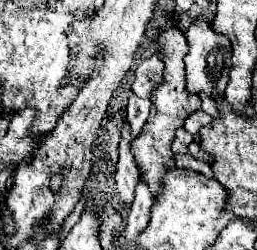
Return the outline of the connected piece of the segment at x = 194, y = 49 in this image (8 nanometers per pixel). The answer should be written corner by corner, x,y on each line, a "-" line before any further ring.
196,22
186,32
188,40
188,54
184,56
184,68
186,68
186,92
188,94
206,94
212,100
220,100
224,94
224,88
228,84
228,72
230,72
230,58
232,48
228,38
222,34
216,34
210,26
210,22

